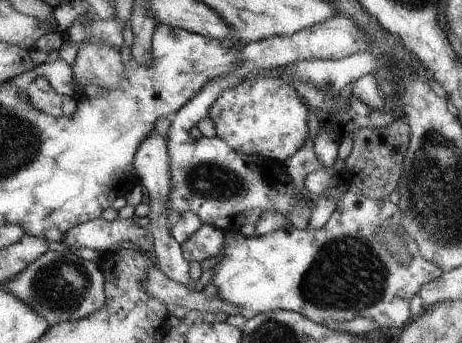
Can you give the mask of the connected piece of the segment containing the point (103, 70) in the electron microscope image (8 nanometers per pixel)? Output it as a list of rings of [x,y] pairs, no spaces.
[[[83,42],[71,68],[78,86],[94,84],[98,85],[100,90],[116,88],[124,76],[124,63],[119,50],[104,42]]]

